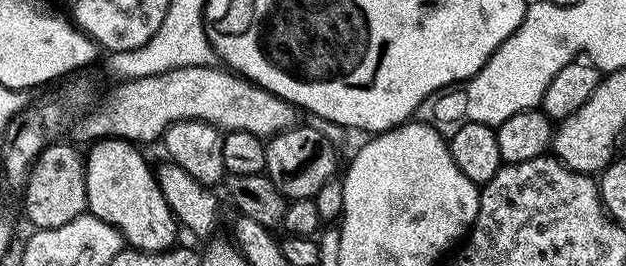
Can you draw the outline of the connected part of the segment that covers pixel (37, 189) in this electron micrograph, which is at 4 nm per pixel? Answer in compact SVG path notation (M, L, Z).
M54 141L48 143L47 146L41 150L39 157L34 161L33 167L29 170L29 176L25 182L23 188L23 194L25 194L25 219L30 223L30 228L42 231L43 229L59 229L59 225L67 225L67 221L75 221L75 217L86 214L87 208L85 202L87 201L87 185L85 184L85 161L82 155L82 152L77 152L78 148L74 146L72 142L61 143L62 141Z

